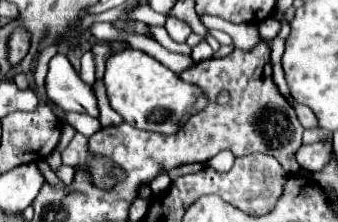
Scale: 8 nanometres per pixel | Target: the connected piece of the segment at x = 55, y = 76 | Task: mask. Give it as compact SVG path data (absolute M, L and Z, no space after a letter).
M58 53L50 59L44 89L46 95L64 111L78 111L98 117L98 105L92 87L78 77L64 53Z

